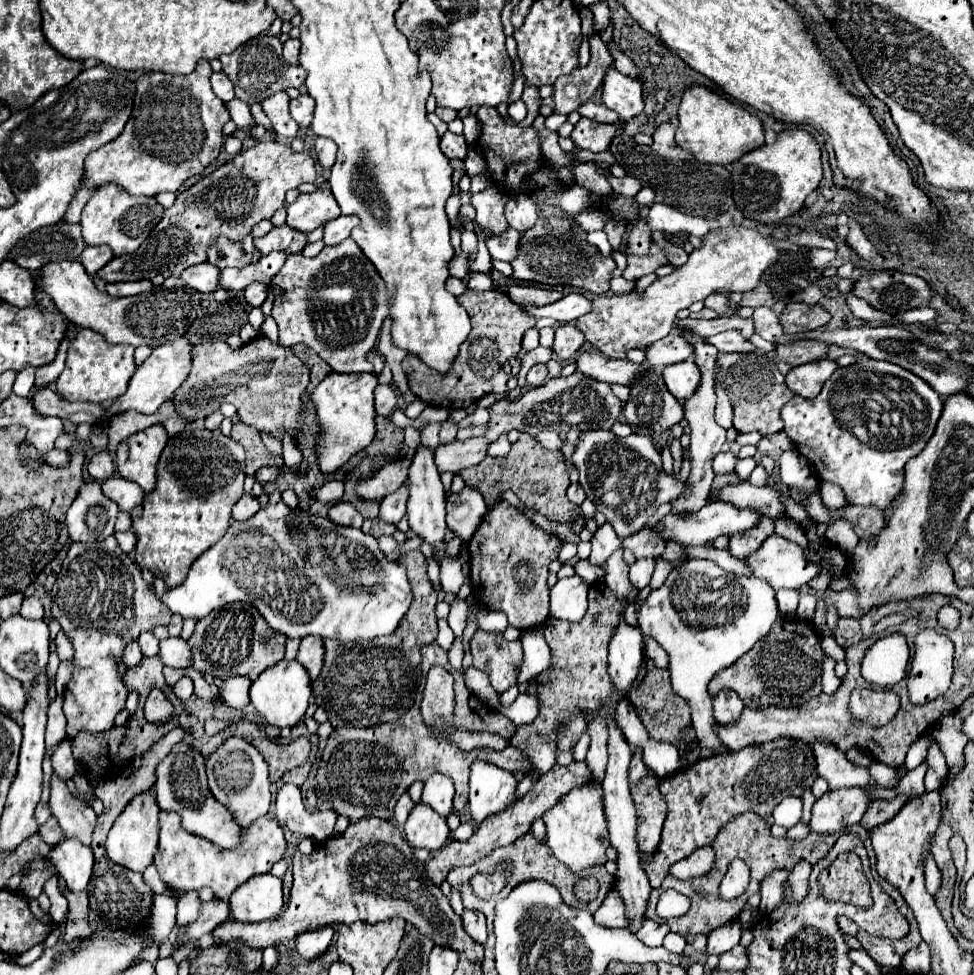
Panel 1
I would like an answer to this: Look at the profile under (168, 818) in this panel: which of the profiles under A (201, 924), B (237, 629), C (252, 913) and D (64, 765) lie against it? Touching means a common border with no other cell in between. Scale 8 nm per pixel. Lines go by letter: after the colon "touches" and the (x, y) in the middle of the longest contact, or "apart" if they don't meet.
A: touches (220, 899)
B: apart
C: touches (245, 882)
D: apart

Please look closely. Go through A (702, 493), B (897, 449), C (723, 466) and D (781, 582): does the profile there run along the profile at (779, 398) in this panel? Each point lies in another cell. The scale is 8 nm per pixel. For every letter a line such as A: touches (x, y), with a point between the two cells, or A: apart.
A: touches (715, 369)
B: touches (780, 411)
C: apart
D: apart

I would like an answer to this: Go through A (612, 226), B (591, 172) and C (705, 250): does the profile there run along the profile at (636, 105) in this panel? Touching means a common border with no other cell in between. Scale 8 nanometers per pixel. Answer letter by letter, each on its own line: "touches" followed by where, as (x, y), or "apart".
A: apart
B: apart
C: apart

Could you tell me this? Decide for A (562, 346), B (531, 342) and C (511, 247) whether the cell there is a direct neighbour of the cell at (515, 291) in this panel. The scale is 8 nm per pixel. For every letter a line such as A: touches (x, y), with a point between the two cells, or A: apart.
A: apart
B: apart
C: apart

